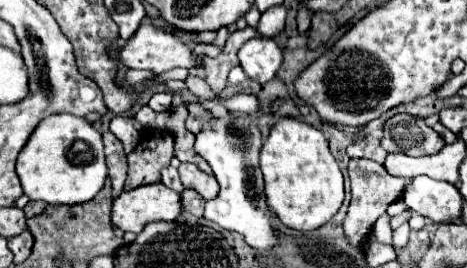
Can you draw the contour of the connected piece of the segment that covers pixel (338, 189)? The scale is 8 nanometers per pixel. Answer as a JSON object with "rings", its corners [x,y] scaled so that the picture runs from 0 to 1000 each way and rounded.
{"rings":[[[625,433],[600,440],[574,493],[557,560],[565,716],[595,813],[634,858],[672,858],[702,828],[737,746],[737,679],[694,500]]]}

